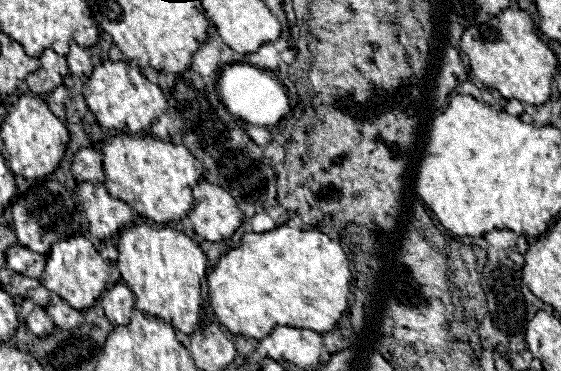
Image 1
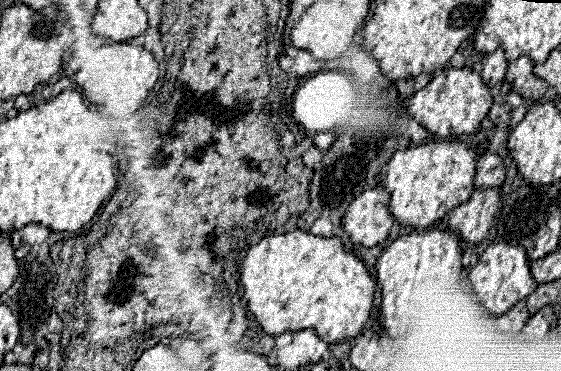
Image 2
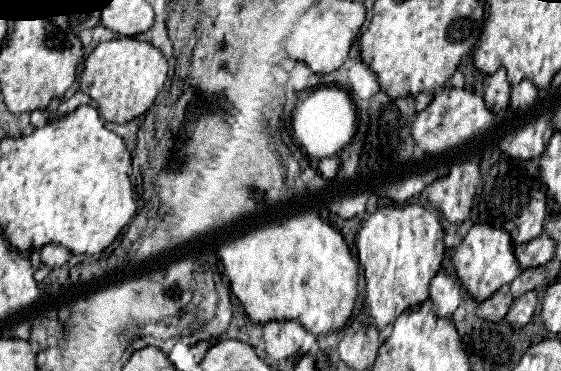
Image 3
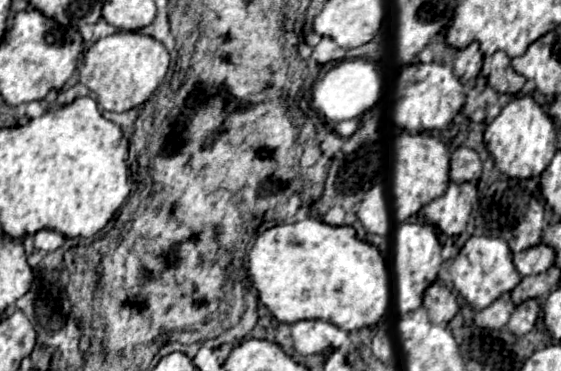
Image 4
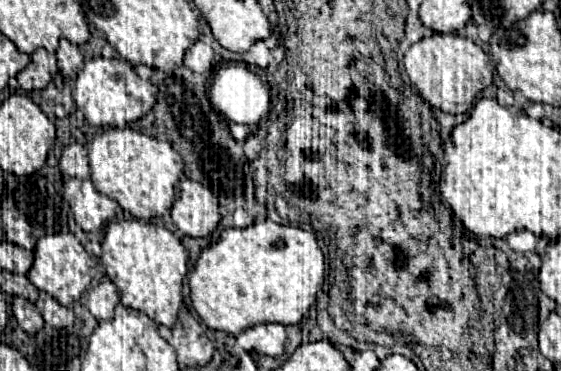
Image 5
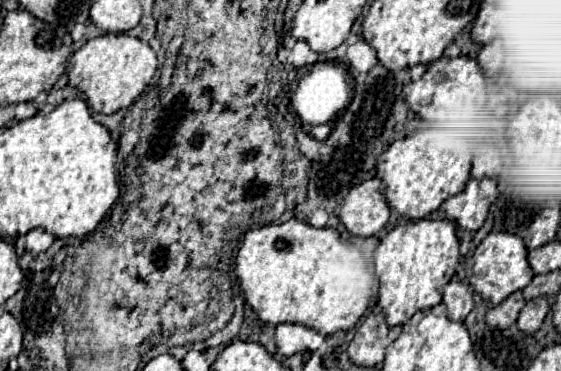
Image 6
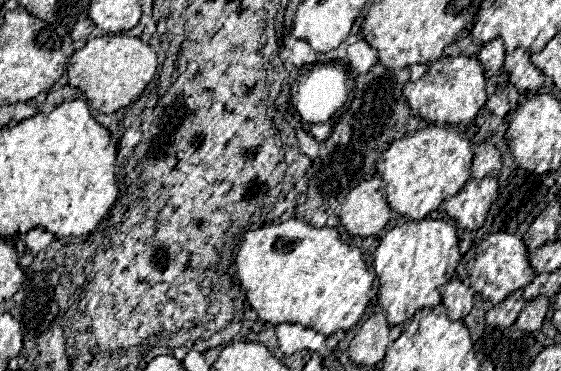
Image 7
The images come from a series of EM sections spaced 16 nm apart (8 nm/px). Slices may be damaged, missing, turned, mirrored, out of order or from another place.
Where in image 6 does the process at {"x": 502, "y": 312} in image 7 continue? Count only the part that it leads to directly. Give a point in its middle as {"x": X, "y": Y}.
{"x": 503, "y": 316}

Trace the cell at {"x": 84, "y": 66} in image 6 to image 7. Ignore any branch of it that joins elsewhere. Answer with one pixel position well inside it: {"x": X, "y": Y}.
{"x": 112, "y": 70}

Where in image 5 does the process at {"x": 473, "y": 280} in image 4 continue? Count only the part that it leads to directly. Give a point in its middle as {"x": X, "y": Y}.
{"x": 61, "y": 266}

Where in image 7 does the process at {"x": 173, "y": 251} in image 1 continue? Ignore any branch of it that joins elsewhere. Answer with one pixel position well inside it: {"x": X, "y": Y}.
{"x": 414, "y": 259}

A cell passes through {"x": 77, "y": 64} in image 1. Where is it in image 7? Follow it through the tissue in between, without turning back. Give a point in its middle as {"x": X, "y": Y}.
{"x": 491, "y": 55}

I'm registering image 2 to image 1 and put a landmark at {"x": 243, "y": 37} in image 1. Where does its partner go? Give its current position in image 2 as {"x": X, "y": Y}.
{"x": 327, "y": 44}

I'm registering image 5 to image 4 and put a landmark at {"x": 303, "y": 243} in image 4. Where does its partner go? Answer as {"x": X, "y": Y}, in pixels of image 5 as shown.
{"x": 271, "y": 245}

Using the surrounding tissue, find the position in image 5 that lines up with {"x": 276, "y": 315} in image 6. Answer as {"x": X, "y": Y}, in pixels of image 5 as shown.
{"x": 284, "y": 315}

